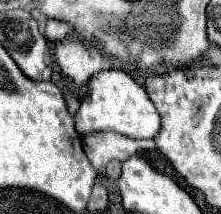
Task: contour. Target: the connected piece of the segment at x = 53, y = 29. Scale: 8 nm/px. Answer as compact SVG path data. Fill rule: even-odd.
M49 19L47 21L47 27L45 27L45 37L49 41L55 41L55 39L65 39L67 35L71 33L71 27L67 23L61 23L61 21L55 21L55 19Z

